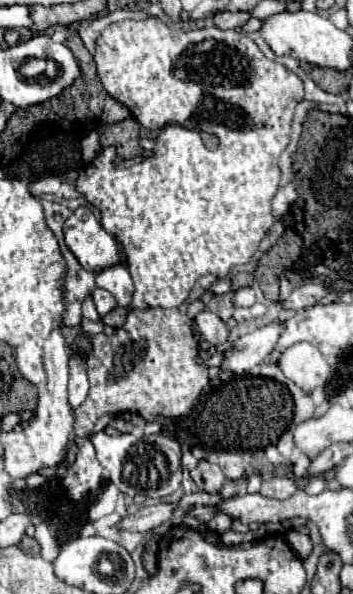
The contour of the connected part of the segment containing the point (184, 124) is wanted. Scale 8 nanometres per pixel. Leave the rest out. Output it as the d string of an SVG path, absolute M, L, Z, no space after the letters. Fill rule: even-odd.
M148 16L142 22L134 22L134 20L122 20L122 22L114 22L110 24L98 38L96 38L96 54L94 54L94 62L96 62L96 70L98 70L98 78L104 86L104 90L118 100L122 106L126 106L132 114L132 118L148 128L148 130L160 130L158 138L154 140L154 148L152 148L152 156L146 156L142 162L130 166L130 168L120 168L114 164L116 158L116 148L108 146L102 148L100 154L86 164L76 180L76 190L92 204L100 210L102 214L102 226L106 232L112 232L118 240L118 244L124 250L124 256L128 260L128 272L134 280L134 296L132 296L132 308L176 308L180 306L194 282L204 276L204 274L214 274L216 278L224 278L232 266L240 266L240 264L248 264L254 256L254 252L258 250L260 240L264 238L264 234L270 230L272 226L272 214L270 214L270 200L278 190L280 184L280 168L276 168L276 158L282 154L282 150L286 150L288 142L290 142L290 122L294 116L294 108L296 104L304 98L304 84L302 80L288 68L284 68L282 64L268 60L258 46L240 30L218 30L214 26L206 26L206 28L196 28L196 30L174 30L168 24L164 24L158 16ZM200 132L208 132L218 136L220 146L218 150L206 150L200 146ZM186 138L188 146L182 144L182 140Z

